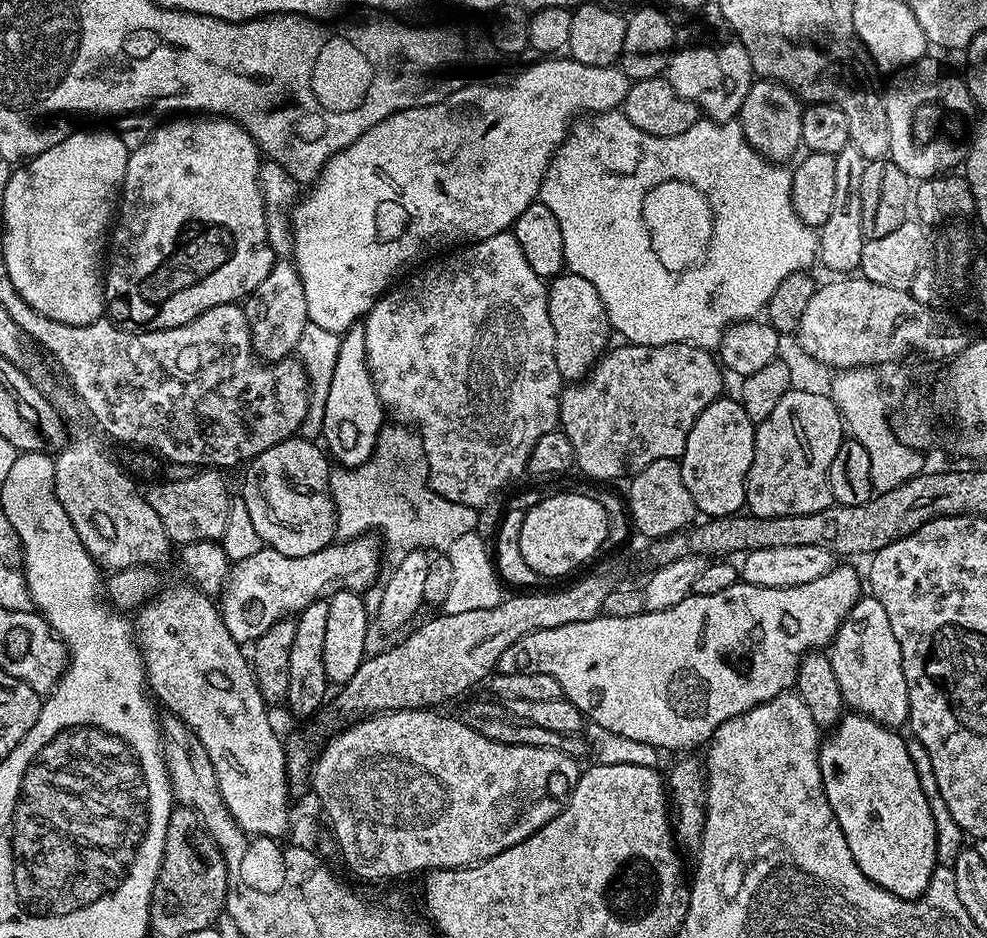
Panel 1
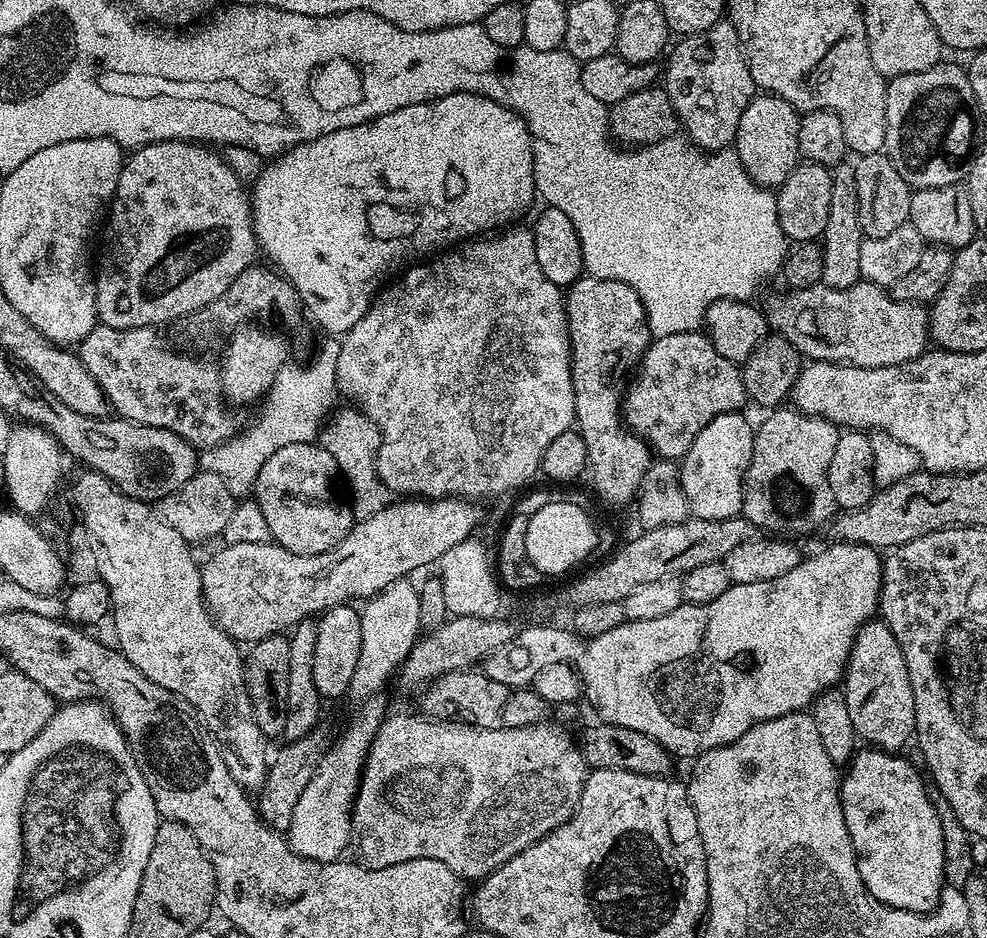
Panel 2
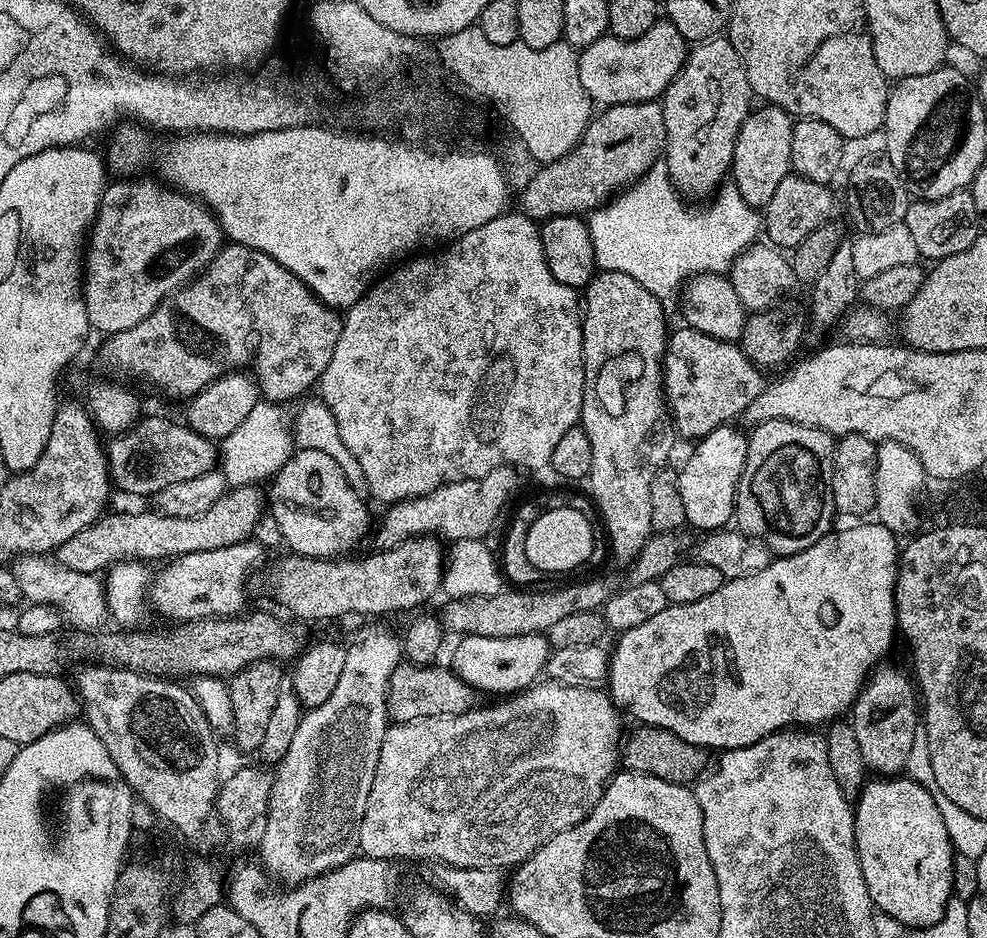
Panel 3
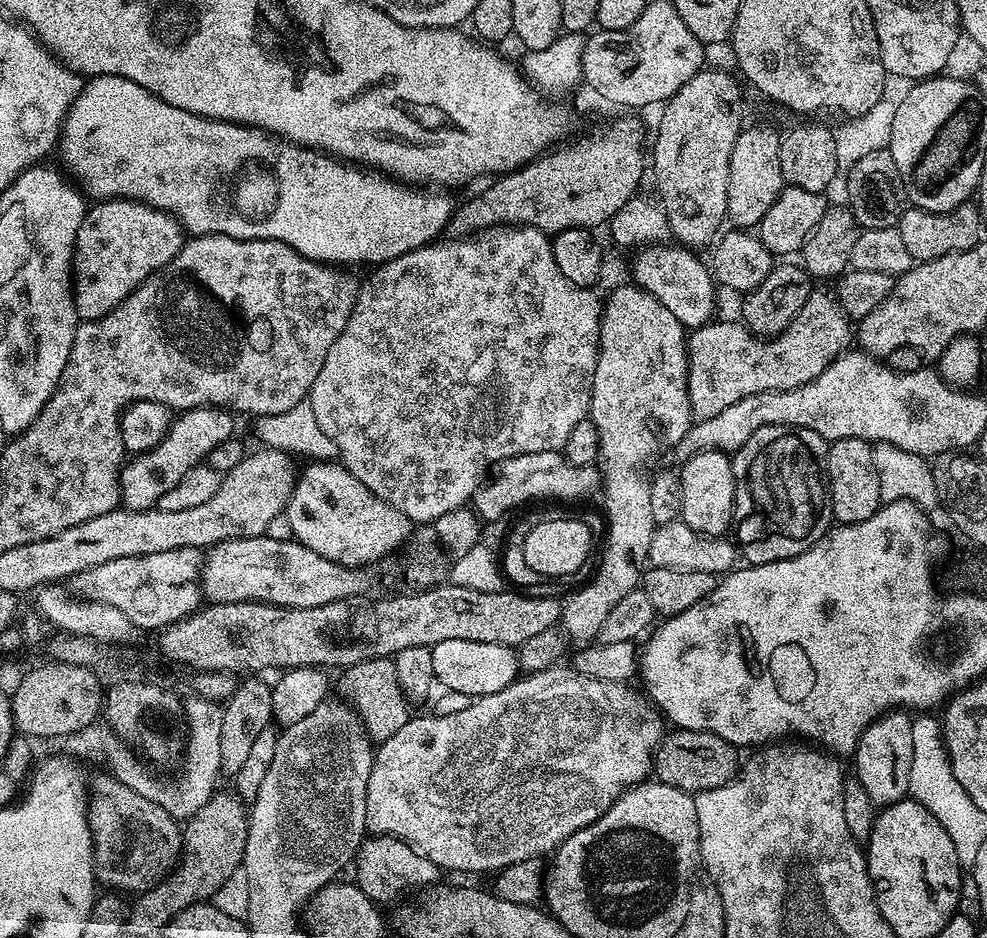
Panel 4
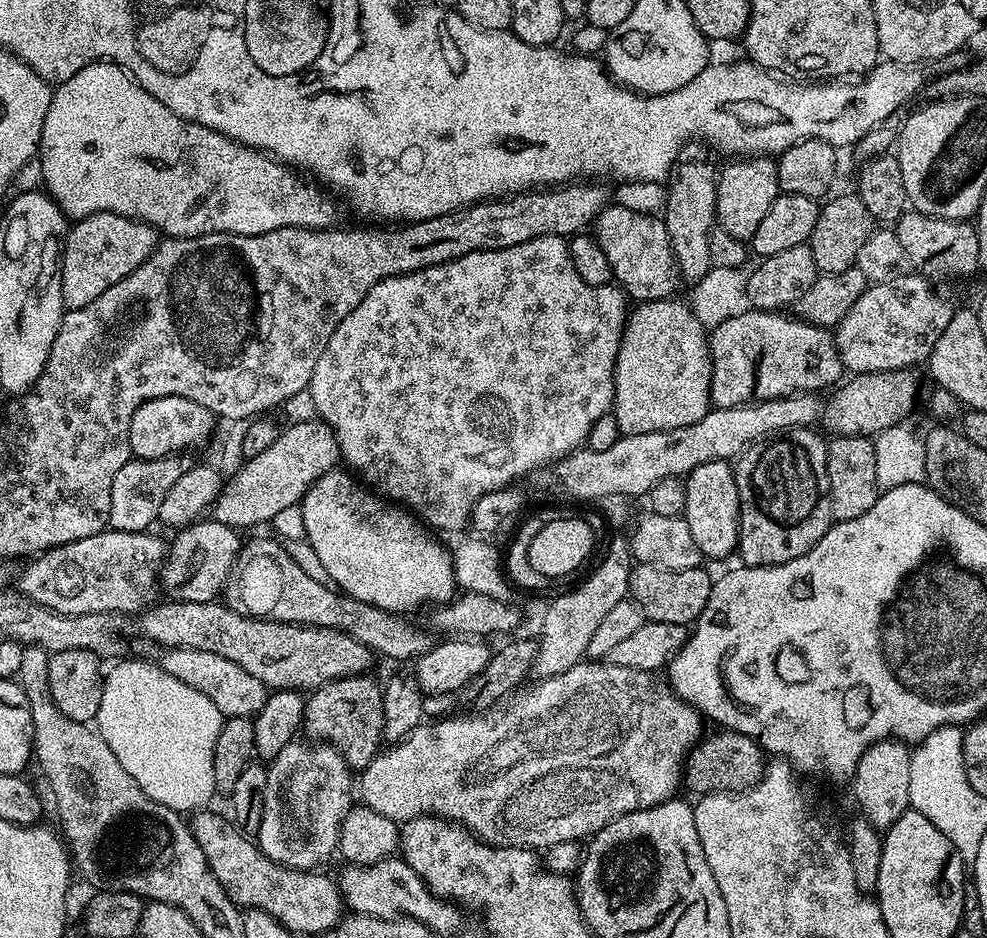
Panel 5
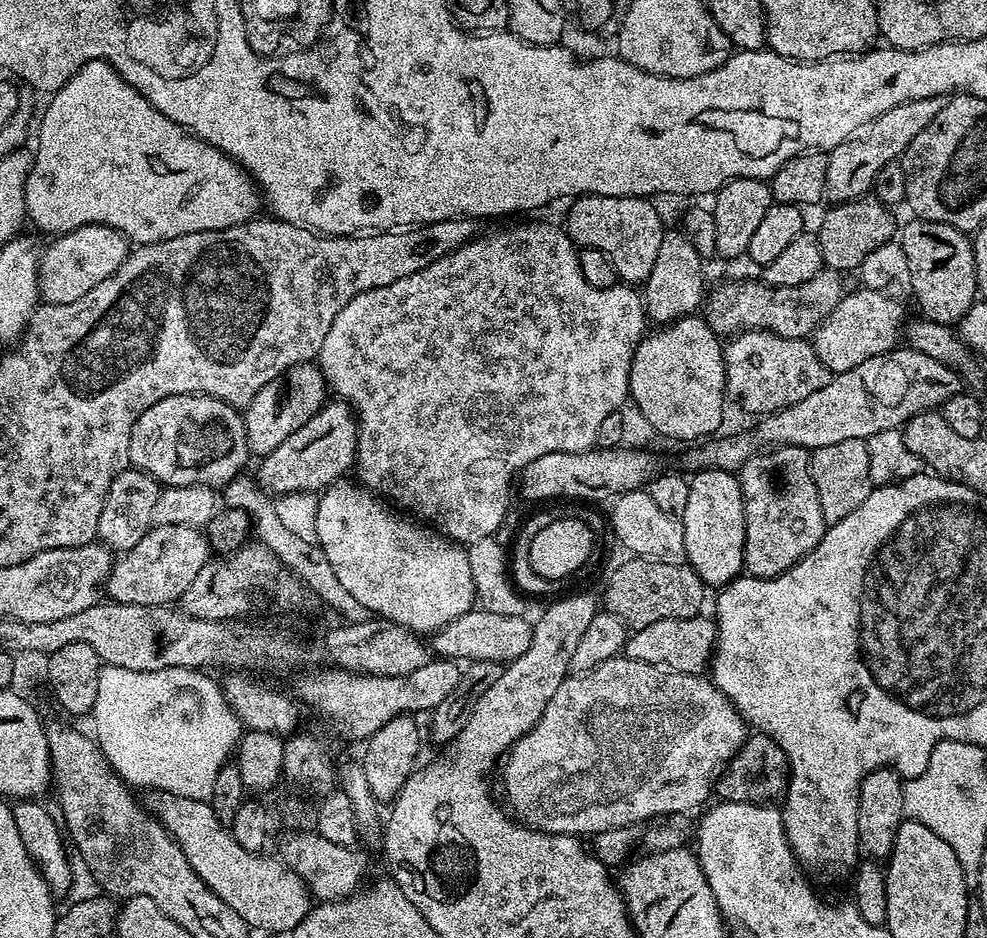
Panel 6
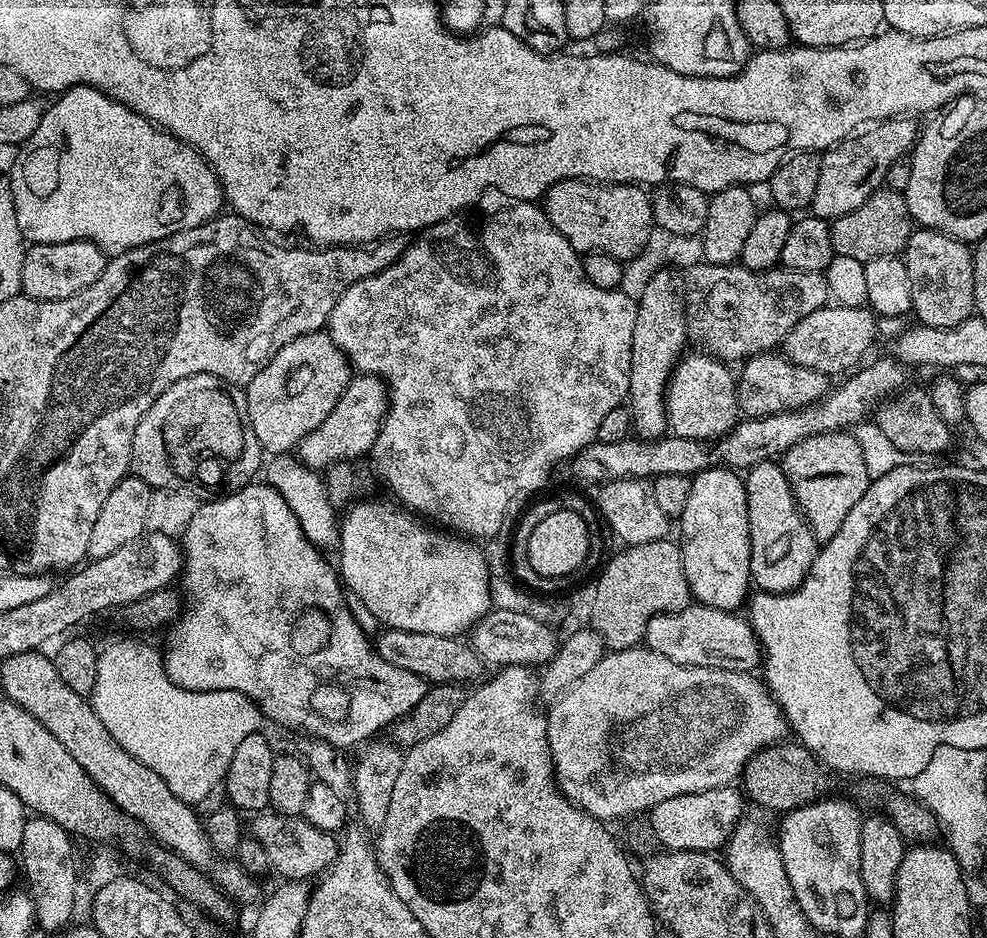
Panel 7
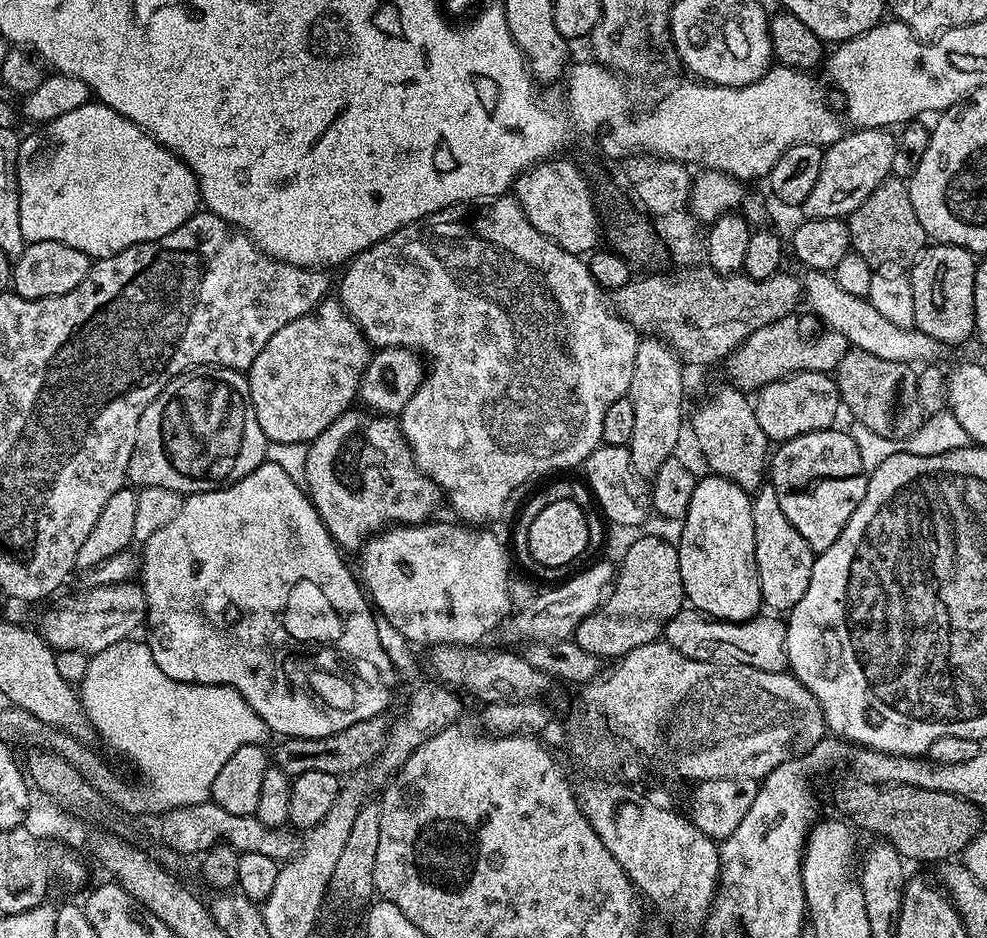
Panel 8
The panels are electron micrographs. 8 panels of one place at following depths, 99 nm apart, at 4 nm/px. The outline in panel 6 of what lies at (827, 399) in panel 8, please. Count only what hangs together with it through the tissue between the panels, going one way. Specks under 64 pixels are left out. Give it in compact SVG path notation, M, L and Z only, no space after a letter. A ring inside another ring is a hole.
M742 332L727 341L722 348L724 354L724 391L727 399L741 404L748 412L767 414L777 412L786 406L794 406L794 402L802 402L802 398L814 394L814 390L822 390L830 378L825 364L818 358L807 339L795 340L782 338L777 332Z

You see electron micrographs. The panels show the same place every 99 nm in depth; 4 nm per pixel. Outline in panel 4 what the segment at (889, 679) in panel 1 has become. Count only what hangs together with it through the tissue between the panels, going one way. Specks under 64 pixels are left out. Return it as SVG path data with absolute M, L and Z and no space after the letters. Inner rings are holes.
M888 714L862 734L856 745L854 778L862 784L876 806L893 804L909 795L910 762L914 762L914 734L911 719L904 714Z

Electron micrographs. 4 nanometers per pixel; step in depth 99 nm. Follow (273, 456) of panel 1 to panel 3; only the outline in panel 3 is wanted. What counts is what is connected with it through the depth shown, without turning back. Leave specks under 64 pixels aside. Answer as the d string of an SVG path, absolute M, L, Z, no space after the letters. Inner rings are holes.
M319 450L293 451L270 480L270 515L295 555L340 558L368 532L365 497L350 484L334 458Z

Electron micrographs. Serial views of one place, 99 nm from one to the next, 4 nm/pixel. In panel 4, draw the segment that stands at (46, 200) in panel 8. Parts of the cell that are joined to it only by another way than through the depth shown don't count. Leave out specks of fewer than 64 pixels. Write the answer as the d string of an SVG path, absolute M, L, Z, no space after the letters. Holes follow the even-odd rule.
M93 76L81 87L79 94L74 98L74 102L68 108L68 113L64 115L64 125L60 127L60 135L58 137L58 152L60 150L60 160L65 164L67 175L82 189L85 197L91 198L93 201L101 200L141 200L144 204L149 204L151 208L157 208L168 213L169 216L176 217L180 222L180 227L185 233L192 236L229 236L230 238L238 238L239 240L282 240L291 245L292 248L298 250L302 255L310 257L312 260L318 260L333 266L352 266L358 260L364 260L371 254L375 248L380 248L383 244L400 244L405 240L408 244L424 244L432 239L438 232L443 233L448 226L448 219L452 217L454 211L454 203L452 204L451 195L441 194L436 190L417 190L415 187L407 184L401 184L376 170L365 170L360 166L353 166L351 163L335 159L323 152L316 151L315 148L297 147L295 144L289 144L287 140L272 135L271 132L263 132L260 128L251 126L243 126L239 124L229 124L226 120L208 120L205 116L195 116L184 110L178 110L178 106L170 106L166 102L162 102L154 94L150 94L150 90L146 90L142 86L138 86L138 82L130 82L130 78L125 76Z

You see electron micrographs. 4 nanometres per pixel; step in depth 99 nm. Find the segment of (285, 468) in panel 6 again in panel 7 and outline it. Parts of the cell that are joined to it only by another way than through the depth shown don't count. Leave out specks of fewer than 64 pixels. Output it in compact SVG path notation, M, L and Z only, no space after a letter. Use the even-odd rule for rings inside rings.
M356 374L352 381L342 390L342 398L338 398L338 406L330 410L326 422L318 426L318 430L310 430L306 438L298 446L298 458L308 468L327 470L334 464L353 462L358 456L371 453L376 445L376 436L380 433L380 425L388 413L388 386L375 374Z

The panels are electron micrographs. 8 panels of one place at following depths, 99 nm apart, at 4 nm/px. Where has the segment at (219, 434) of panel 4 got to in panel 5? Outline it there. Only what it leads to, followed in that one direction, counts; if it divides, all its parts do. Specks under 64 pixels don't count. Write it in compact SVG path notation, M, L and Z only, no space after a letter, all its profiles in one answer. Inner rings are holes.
M169 454L153 460L139 458L128 460L126 466L122 466L122 470L118 470L118 474L114 474L114 486L110 486L108 528L113 532L148 532L151 524L155 525L159 521L162 501L166 499L166 493L169 492L170 486L174 486L174 482L178 482L178 478L184 473L186 464L180 459L179 455Z

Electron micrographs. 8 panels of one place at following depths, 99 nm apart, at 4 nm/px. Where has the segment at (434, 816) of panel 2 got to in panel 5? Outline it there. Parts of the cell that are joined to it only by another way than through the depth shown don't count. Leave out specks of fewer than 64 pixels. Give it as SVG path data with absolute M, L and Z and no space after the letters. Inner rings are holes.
M581 662L570 666L570 670L557 676L543 677L536 682L540 684L533 686L532 692L522 693L521 691L513 695L499 709L500 713L496 713L496 710L488 710L483 714L476 714L480 716L470 717L469 720L440 720L436 725L422 722L403 740L385 747L359 773L358 796L360 790L360 796L364 799L361 800L363 807L378 810L378 814L397 822L407 822L419 816L441 816L443 820L461 824L476 839L483 840L485 844L492 844L495 848L545 850L567 840L580 842L585 838L591 838L598 830L614 822L614 818L622 818L622 814L634 810L646 810L650 806L658 806L662 802L673 799L677 795L676 787L679 789L682 784L684 761L688 759L688 753L701 739L700 713L685 700L681 700L671 687L661 677L660 681L658 677L659 675L650 672L630 670L630 666L618 666L607 662Z

